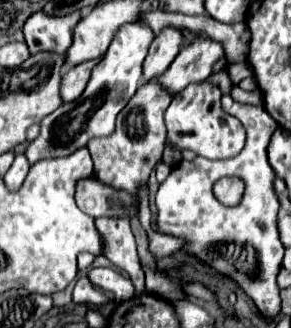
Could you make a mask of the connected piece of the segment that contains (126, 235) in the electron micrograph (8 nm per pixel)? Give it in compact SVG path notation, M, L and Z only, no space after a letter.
M101 217L95 219L95 227L103 237L103 255L119 269L131 273L131 281L137 293L145 293L145 275L139 265L135 239L129 227L129 219Z

